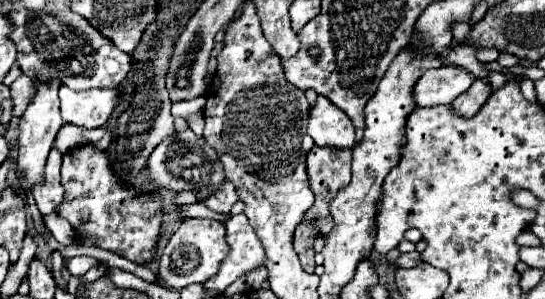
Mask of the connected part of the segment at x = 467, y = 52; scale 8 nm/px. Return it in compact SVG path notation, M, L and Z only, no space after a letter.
M453 44L451 50L449 50L449 54L447 54L447 62L453 64L453 66L467 68L475 78L481 78L481 80L489 82L489 72L491 72L491 70L489 70L485 64L479 64L473 46Z

